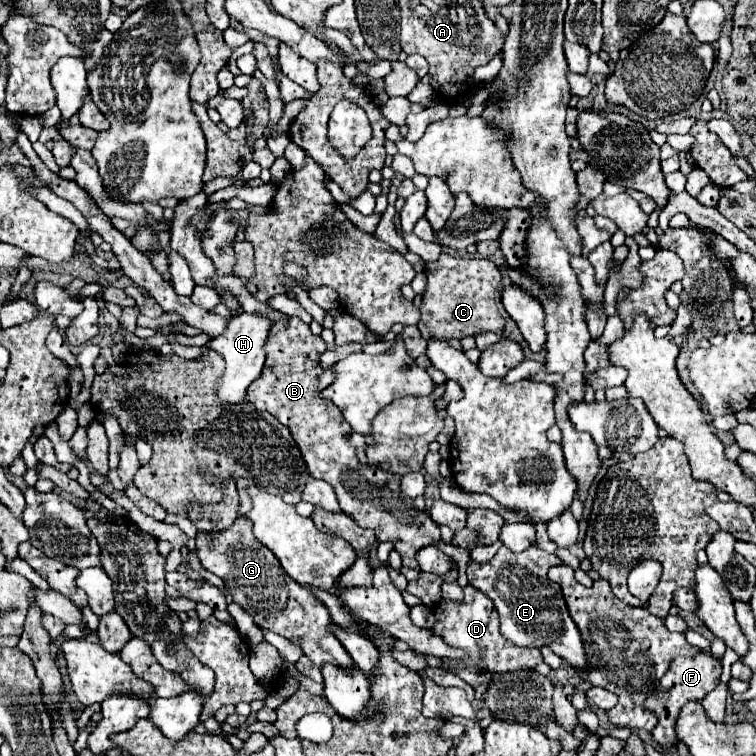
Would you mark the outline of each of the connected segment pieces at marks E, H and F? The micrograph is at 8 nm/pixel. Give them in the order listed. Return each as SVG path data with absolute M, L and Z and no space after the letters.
M500 547L492 561L470 563L468 583L486 593L500 615L500 633L520 647L550 647L560 659L564 659L578 673L588 671L588 659L584 653L582 635L572 621L560 585L546 577L552 565L558 565L556 555L548 555L538 547L528 547L522 553L512 553L508 547Z
M242 313L230 319L226 331L210 341L210 349L214 349L216 353L220 353L226 361L226 369L224 375L218 379L216 385L216 395L220 403L244 403L246 401L246 389L250 387L250 383L254 379L260 377L260 371L264 367L264 341L268 337L272 323L260 315L250 315L250 313Z
M698 651L694 657L676 657L674 663L670 663L670 669L660 679L658 689L654 693L650 693L644 701L644 707L648 711L654 711L654 715L658 717L658 725L652 731L652 737L656 739L656 743L660 743L666 749L670 749L672 745L678 743L674 723L676 723L680 707L686 701L700 701L708 691L712 691L718 685L720 673L722 673L720 659L716 659L714 655L704 653L704 651Z

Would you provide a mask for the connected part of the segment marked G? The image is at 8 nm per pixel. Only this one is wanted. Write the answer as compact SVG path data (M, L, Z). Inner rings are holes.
M238 517L230 529L214 533L198 533L196 537L198 559L204 569L218 575L232 591L234 603L244 607L260 629L268 629L286 639L300 639L304 653L312 661L338 665L342 669L354 669L354 663L342 643L330 631L328 609L318 603L304 585L296 583L282 569L270 549L266 549L252 533L252 523L246 517Z

